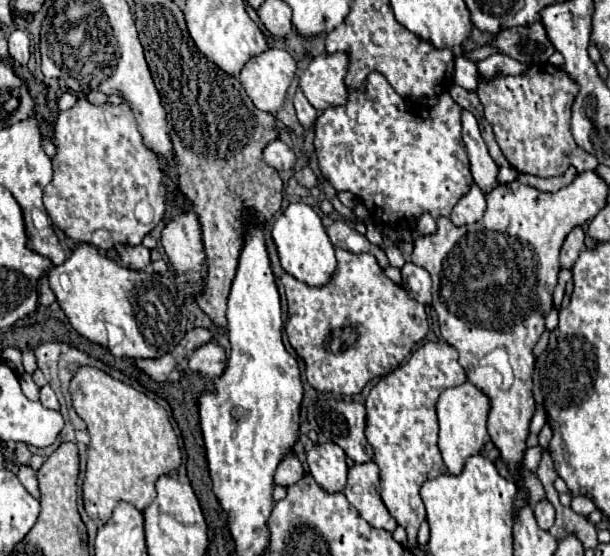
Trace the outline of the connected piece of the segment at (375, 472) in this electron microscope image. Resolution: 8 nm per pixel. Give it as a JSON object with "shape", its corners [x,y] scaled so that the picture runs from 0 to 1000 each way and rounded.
{"shape":[[[615,831],[579,835],[572,842],[569,871],[566,871],[569,899],[589,917],[589,924],[615,950],[628,950],[644,957],[651,950],[648,932],[631,914],[621,892],[621,842]]]}

